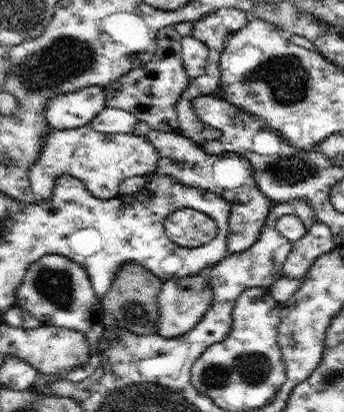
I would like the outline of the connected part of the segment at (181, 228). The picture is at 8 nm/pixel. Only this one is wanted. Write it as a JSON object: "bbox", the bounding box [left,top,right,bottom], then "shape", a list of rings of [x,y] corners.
{"bbox":[164,208,217,248],"shape":[[[190,208],[174,210],[164,222],[165,233],[172,243],[198,248],[217,236],[217,223],[206,214]]]}

